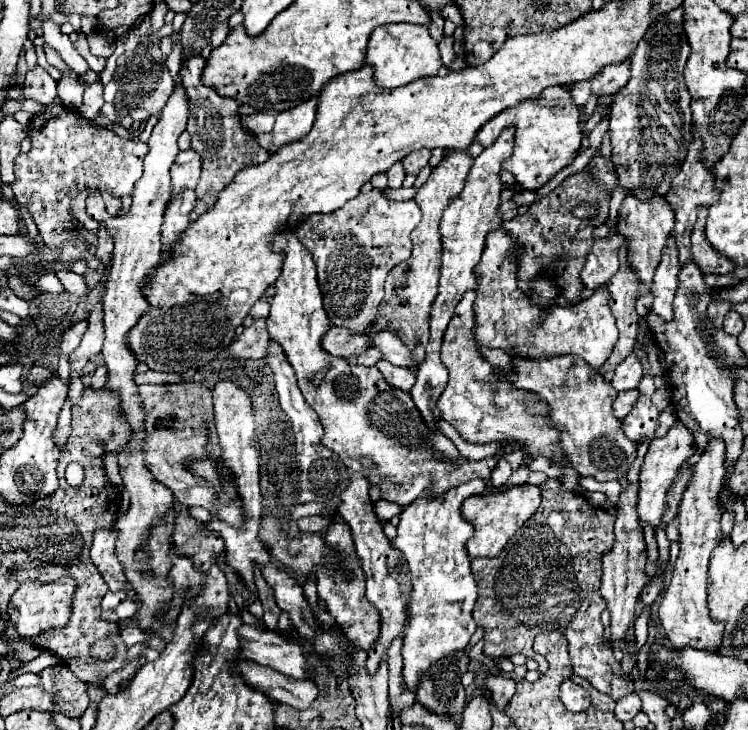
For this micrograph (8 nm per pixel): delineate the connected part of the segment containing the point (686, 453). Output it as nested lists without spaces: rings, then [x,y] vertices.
[[[675,422],[669,432],[663,438],[657,438],[649,444],[649,450],[645,454],[645,460],[641,464],[641,472],[639,472],[639,502],[637,502],[637,516],[639,516],[639,524],[651,524],[653,530],[657,530],[657,526],[661,524],[661,516],[663,516],[663,508],[665,508],[665,494],[667,488],[671,484],[671,480],[675,478],[677,468],[693,454],[693,434],[681,424]]]

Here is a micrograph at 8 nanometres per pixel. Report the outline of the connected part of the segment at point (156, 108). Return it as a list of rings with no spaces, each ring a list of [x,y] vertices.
[[[139,44],[133,52],[125,52],[123,56],[119,56],[115,82],[117,82],[115,102],[121,104],[127,114],[133,110],[145,110],[149,116],[157,116],[161,114],[167,96],[173,92],[173,80],[165,66],[165,56],[161,54],[157,44]]]

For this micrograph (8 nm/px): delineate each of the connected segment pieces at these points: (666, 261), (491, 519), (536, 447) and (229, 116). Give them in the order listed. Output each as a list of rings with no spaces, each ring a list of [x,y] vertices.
[[[669,240],[667,242],[667,248],[661,256],[661,262],[659,262],[659,268],[655,270],[655,288],[651,290],[653,296],[655,296],[655,302],[653,302],[653,312],[669,322],[673,320],[673,298],[675,298],[675,292],[677,292],[677,284],[679,284],[679,262],[677,262],[677,248],[675,248],[675,242]]]
[[[515,486],[505,492],[493,496],[471,496],[463,502],[461,514],[467,522],[473,524],[475,534],[467,540],[467,552],[471,558],[495,558],[507,544],[507,540],[523,526],[527,518],[531,518],[541,502],[541,492],[537,486]]]
[[[469,290],[465,292],[463,300],[457,304],[455,314],[445,330],[443,336],[443,344],[441,344],[441,360],[449,370],[449,382],[443,388],[439,400],[437,400],[437,408],[441,410],[441,418],[445,422],[449,422],[451,426],[455,426],[455,430],[461,434],[463,440],[471,442],[471,444],[489,444],[489,442],[511,442],[511,444],[519,444],[529,450],[529,454],[533,458],[537,456],[545,456],[551,464],[555,464],[563,476],[561,476],[561,490],[563,492],[575,492],[575,494],[583,494],[583,488],[579,484],[579,474],[575,472],[575,468],[571,466],[569,458],[563,452],[561,446],[561,438],[559,438],[559,428],[555,428],[551,424],[551,408],[547,404],[547,400],[541,400],[535,392],[525,392],[525,390],[517,390],[511,386],[509,374],[513,372],[513,364],[511,358],[505,352],[495,352],[489,348],[479,348],[475,344],[475,312],[473,312],[473,302],[475,302],[475,292]]]
[[[191,56],[191,60],[187,60],[187,68],[183,68],[181,76],[183,76],[183,86],[187,90],[189,96],[189,120],[187,120],[187,130],[191,134],[191,150],[195,150],[201,160],[203,160],[203,168],[201,168],[201,180],[195,188],[195,192],[211,192],[211,196],[205,196],[201,200],[203,208],[211,208],[215,204],[215,192],[225,190],[231,180],[235,178],[235,174],[247,166],[257,166],[263,164],[269,154],[267,150],[263,150],[257,140],[253,138],[253,134],[245,132],[239,120],[239,104],[237,100],[219,96],[217,92],[213,92],[213,88],[207,88],[201,84],[201,74],[205,68],[205,60],[203,56]]]

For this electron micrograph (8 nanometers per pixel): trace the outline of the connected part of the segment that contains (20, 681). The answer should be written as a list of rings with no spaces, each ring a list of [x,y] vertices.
[[[21,674],[15,678],[15,686],[17,688],[25,688],[25,686],[39,686],[41,684],[41,674]]]

